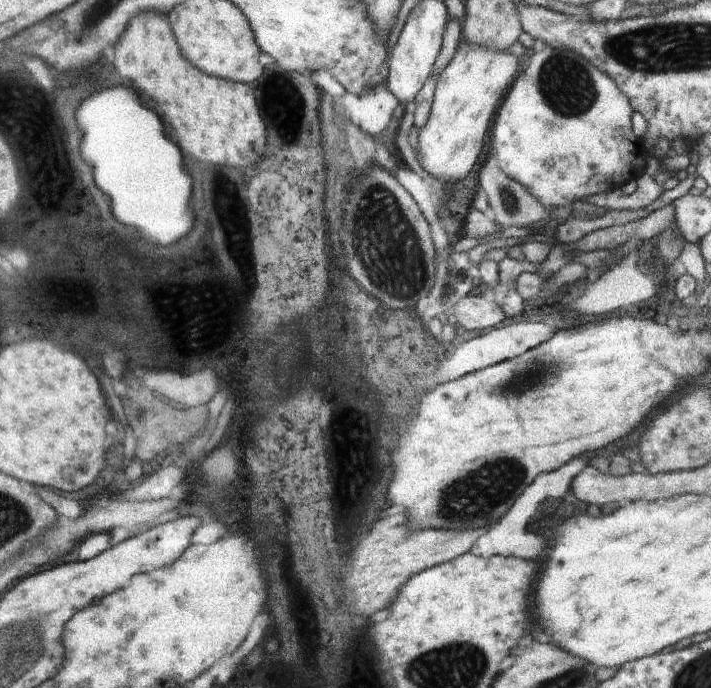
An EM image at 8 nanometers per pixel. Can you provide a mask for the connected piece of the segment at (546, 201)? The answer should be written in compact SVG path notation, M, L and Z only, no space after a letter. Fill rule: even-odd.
M542 45L540 50L530 52L528 59L528 68L522 71L513 82L504 103L498 110L498 116L494 117L490 128L490 134L492 134L492 138L490 138L490 152L497 158L502 172L515 181L518 181L536 200L542 203L544 208L552 212L559 211L559 208L562 207L568 207L574 201L580 201L592 195L618 189L630 180L637 180L645 168L645 154L647 150L643 148L642 138L637 137L632 132L631 120L634 111L630 106L630 101L616 86L616 83L608 75L605 75L604 72L598 70L591 62L588 62L583 56L567 48L554 48L549 45Z

